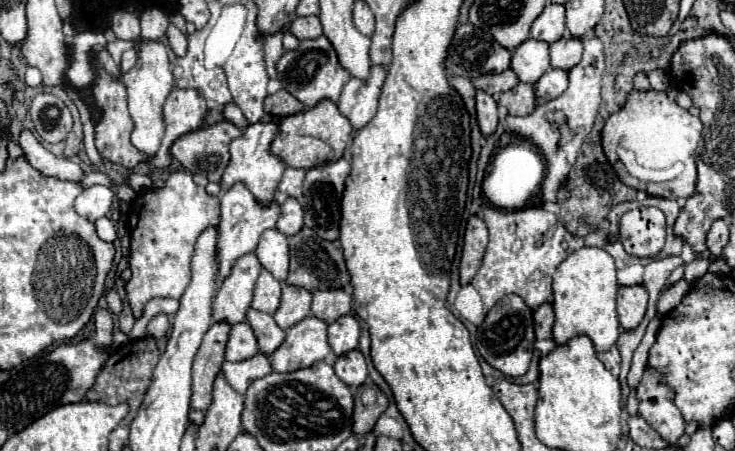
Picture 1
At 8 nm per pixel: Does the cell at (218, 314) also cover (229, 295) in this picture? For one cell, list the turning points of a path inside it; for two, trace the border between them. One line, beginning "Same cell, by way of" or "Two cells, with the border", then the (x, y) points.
Same cell, by way of (221, 303)

